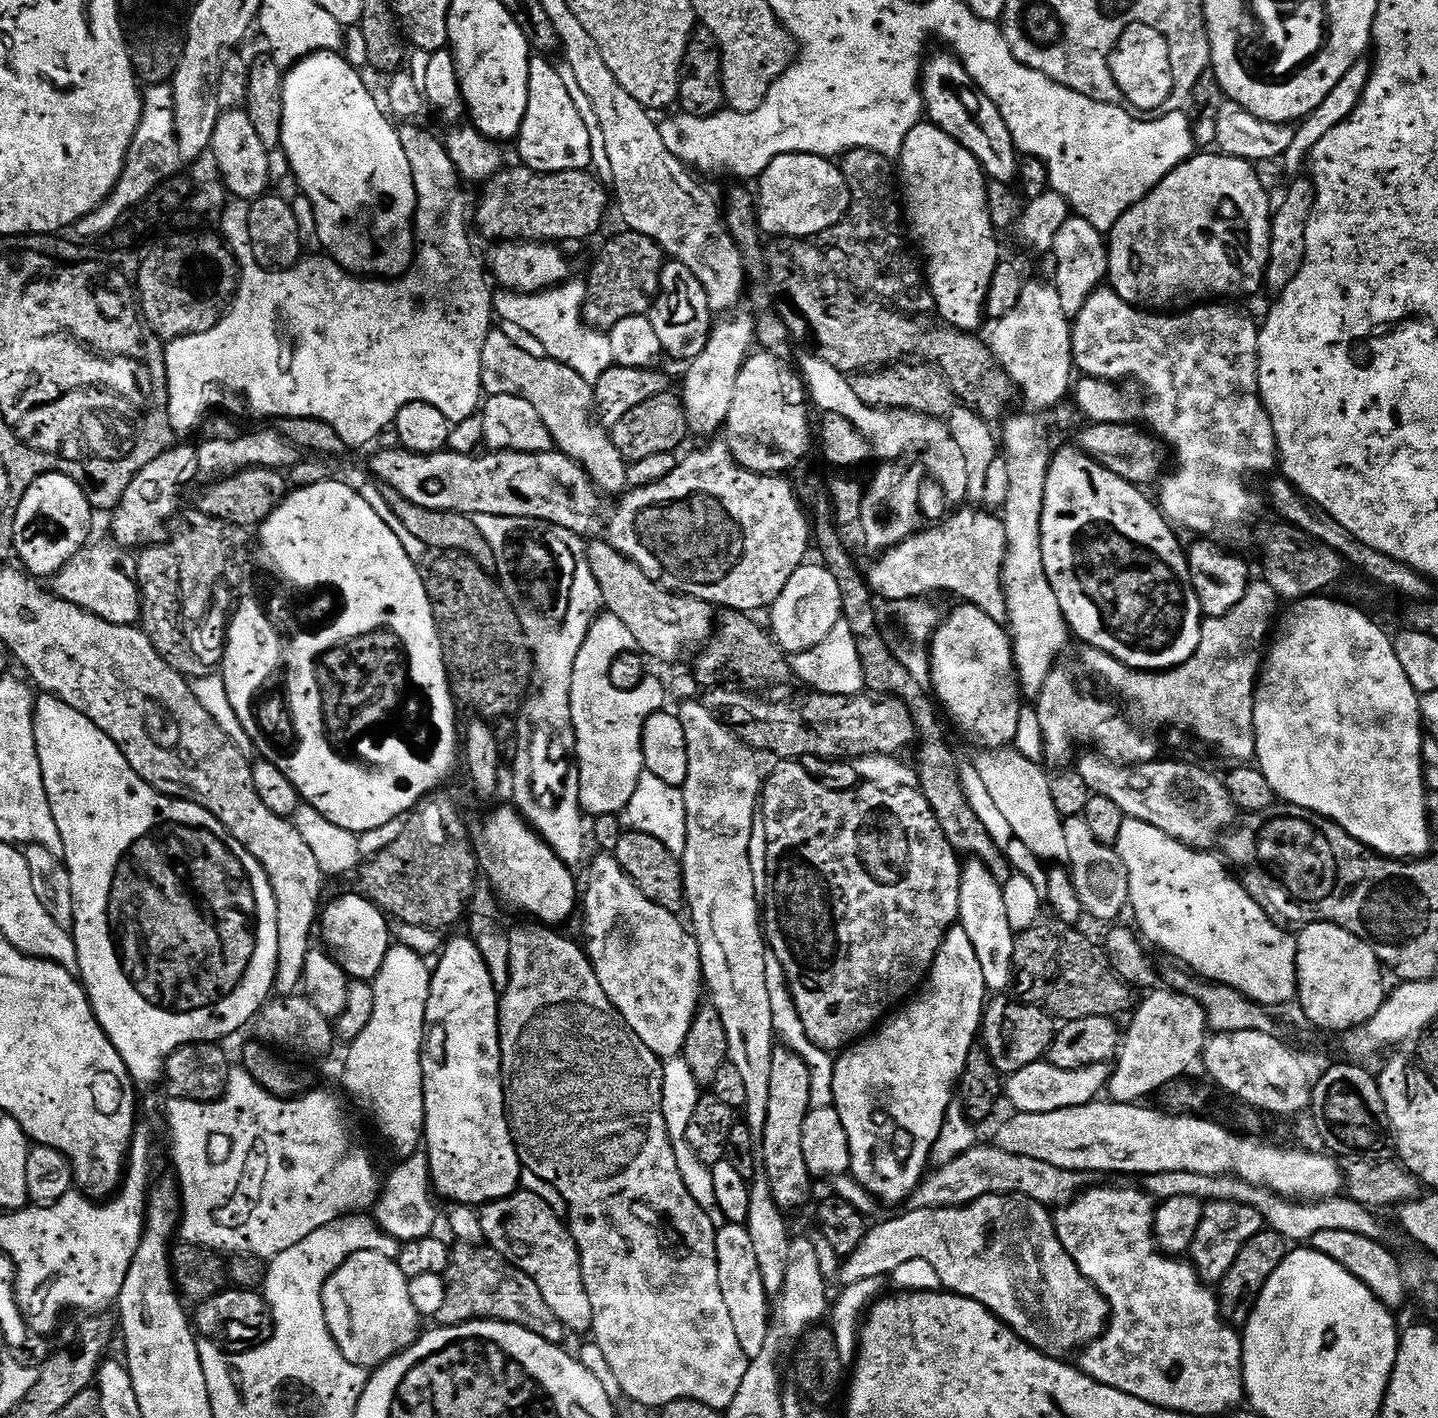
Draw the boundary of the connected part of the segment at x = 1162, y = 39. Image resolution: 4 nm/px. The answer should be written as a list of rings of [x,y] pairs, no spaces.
[[[1134,26],[1126,30],[1118,42],[1114,38],[1114,88],[1116,100],[1112,103],[1132,116],[1155,118],[1158,110],[1172,100],[1178,84],[1174,76],[1174,54],[1168,36],[1156,26]]]

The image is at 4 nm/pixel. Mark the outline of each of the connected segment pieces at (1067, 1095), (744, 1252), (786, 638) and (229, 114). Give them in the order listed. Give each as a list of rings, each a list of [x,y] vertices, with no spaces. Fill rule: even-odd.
[[[1047,1062],[1031,1064],[1011,1073],[1006,1080],[1006,1100],[1013,1104],[1016,1112],[1046,1114],[1050,1110],[1066,1110],[1070,1106],[1086,1106],[1107,1089],[1110,1068],[1108,1064],[1091,1064],[1082,1070],[1058,1070],[1058,1066]]]
[[[725,1223],[716,1233],[718,1250],[718,1286],[722,1286],[722,1298],[730,1310],[738,1342],[749,1360],[762,1354],[770,1323],[770,1297],[762,1282],[762,1270],[758,1270],[758,1257],[754,1255],[754,1241],[743,1224]]]
[[[805,562],[786,582],[782,594],[772,604],[770,615],[772,615],[772,628],[770,635],[776,645],[785,654],[805,652],[818,642],[826,642],[826,634],[838,626],[844,611],[842,610],[842,590],[838,590],[838,582],[834,582],[834,574],[825,568],[823,563]]]
[[[243,107],[229,108],[217,115],[210,151],[218,162],[220,180],[235,199],[251,202],[269,191],[268,179],[274,176],[272,160],[268,157],[270,150],[262,146],[258,134],[254,134],[254,126],[250,126],[250,118]]]

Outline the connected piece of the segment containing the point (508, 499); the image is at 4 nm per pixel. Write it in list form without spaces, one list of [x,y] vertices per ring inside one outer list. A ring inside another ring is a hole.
[[[381,448],[372,452],[372,472],[371,475],[385,488],[393,488],[398,490],[398,494],[402,494],[402,498],[406,498],[406,502],[414,502],[414,506],[422,506],[426,510],[446,510],[447,512],[457,512],[463,516],[471,516],[475,518],[478,514],[498,514],[502,518],[530,518],[531,520],[540,520],[546,526],[555,526],[557,529],[565,528],[574,531],[580,538],[588,538],[588,535],[595,530],[600,524],[600,511],[603,510],[604,504],[601,493],[595,484],[586,474],[586,470],[576,460],[572,460],[566,454],[562,454],[558,450],[550,452],[494,452],[485,451],[485,456],[473,453],[456,453],[449,450],[443,452],[431,452],[429,456],[421,452],[410,452],[407,448]]]

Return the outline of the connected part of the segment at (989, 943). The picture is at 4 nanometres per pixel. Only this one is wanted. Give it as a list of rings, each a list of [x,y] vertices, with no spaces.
[[[969,859],[960,874],[960,919],[959,927],[966,930],[966,938],[974,945],[974,954],[982,965],[982,978],[986,978],[989,993],[1004,994],[1013,987],[1012,959],[1017,933],[1013,932],[1006,918],[1004,889],[994,874],[981,860]]]

